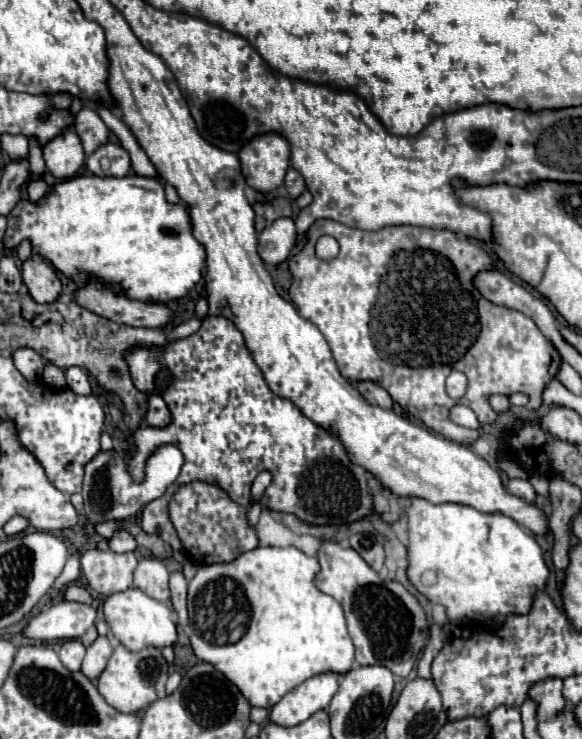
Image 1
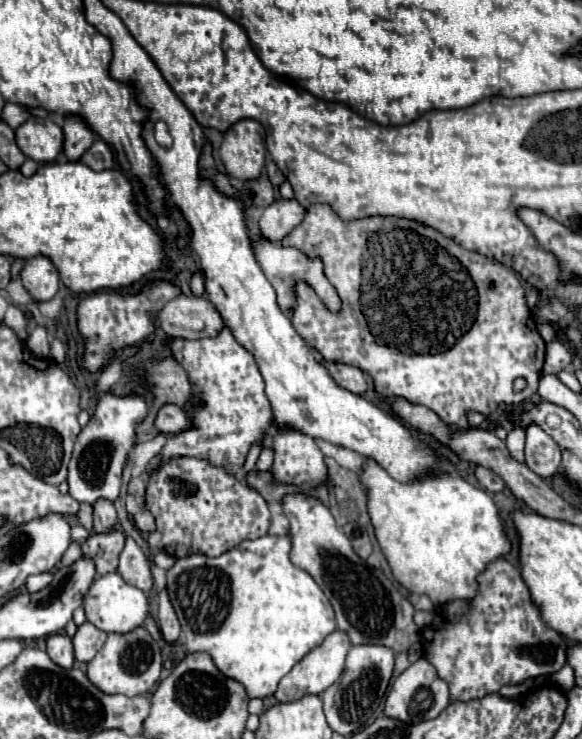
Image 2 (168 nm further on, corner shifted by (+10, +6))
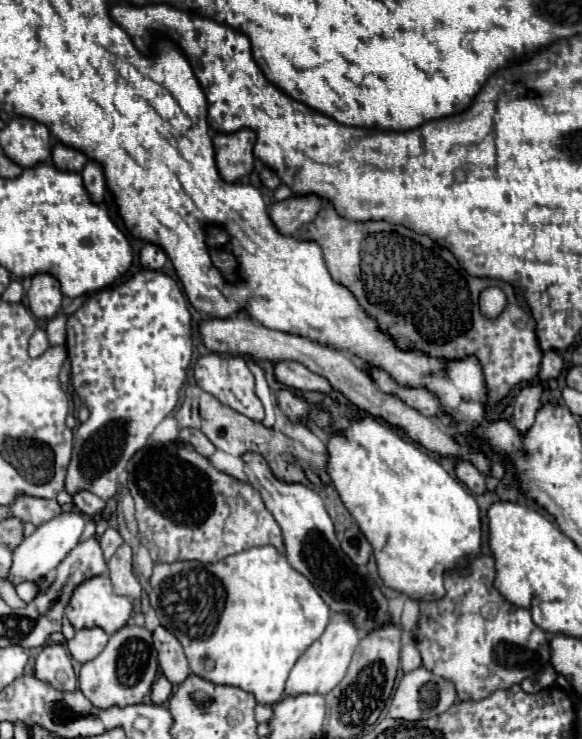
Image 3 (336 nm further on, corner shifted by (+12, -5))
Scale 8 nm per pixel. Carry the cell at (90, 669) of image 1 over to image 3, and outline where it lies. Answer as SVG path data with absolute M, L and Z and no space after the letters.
M84 628L74 634L72 640L68 640L68 650L74 660L80 664L96 658L102 648L108 642L108 634L102 628Z

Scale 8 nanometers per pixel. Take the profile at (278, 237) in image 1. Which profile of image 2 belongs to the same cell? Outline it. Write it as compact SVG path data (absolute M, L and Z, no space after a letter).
M280 199L264 209L260 217L260 233L264 239L280 243L304 217L304 207L296 199Z

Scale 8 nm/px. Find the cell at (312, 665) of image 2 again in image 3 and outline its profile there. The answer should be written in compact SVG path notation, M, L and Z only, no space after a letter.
M334 612L330 616L328 628L324 634L300 656L300 660L294 664L288 682L286 682L286 694L298 696L298 694L326 694L330 692L346 674L350 658L358 646L358 632L356 624L352 624L352 616L348 612Z

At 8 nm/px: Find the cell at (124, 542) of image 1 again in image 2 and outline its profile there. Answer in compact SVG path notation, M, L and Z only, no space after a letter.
M96 501L94 503L94 527L92 527L92 535L98 533L110 533L110 529L114 529L118 523L116 517L116 509L110 501Z

